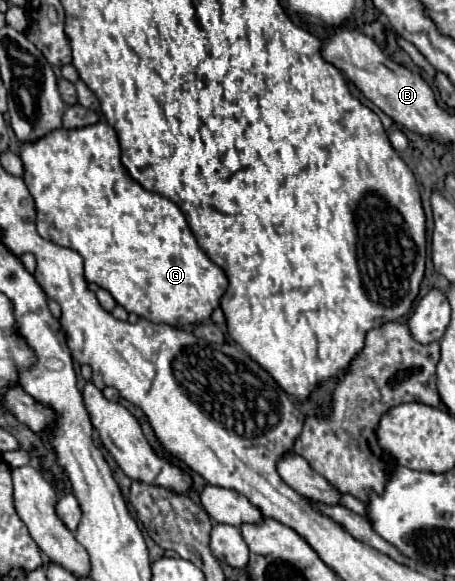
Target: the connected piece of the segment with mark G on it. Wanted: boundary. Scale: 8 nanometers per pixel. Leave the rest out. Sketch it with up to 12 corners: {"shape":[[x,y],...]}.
{"shape":[[100,120],[22,146],[38,234],[150,322],[228,288]]}

